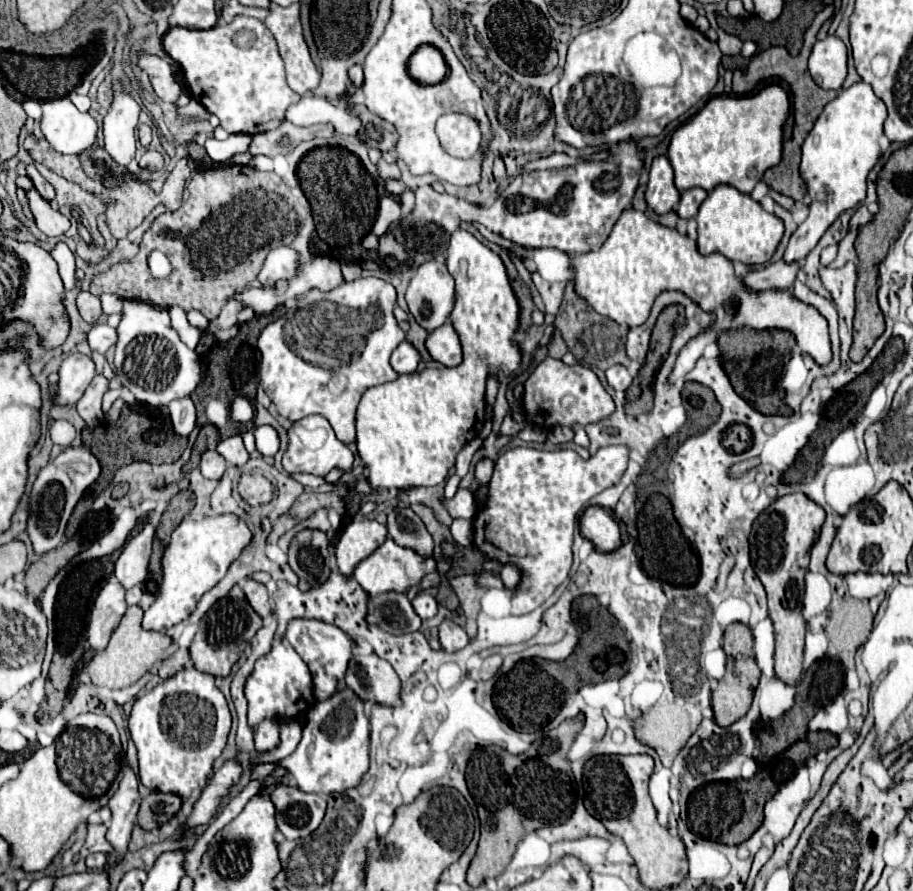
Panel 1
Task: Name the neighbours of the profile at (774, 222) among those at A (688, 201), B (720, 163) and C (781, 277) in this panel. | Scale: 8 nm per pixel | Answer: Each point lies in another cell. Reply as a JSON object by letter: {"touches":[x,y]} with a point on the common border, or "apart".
{"A":{"touches":[700,205]},"B":{"touches":[729,185]},"C":{"touches":[761,266]}}

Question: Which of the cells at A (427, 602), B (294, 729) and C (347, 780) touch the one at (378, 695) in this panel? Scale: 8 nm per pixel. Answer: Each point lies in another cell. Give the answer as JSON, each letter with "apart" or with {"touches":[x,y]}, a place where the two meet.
{"A":"apart","B":"apart","C":{"touches":[356,693]}}

